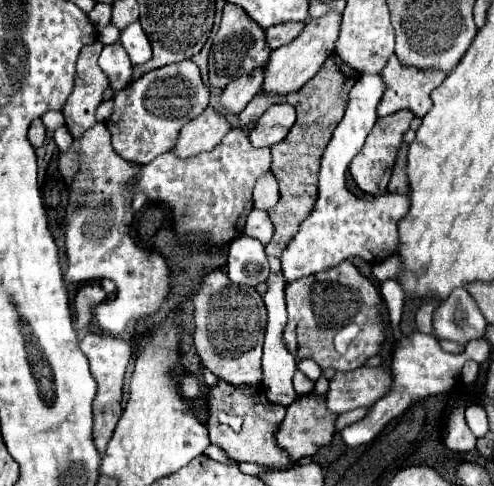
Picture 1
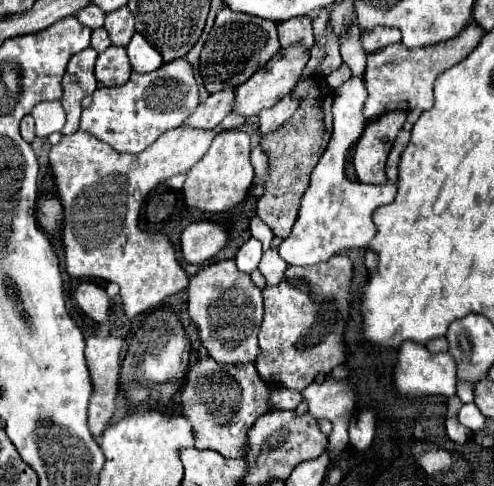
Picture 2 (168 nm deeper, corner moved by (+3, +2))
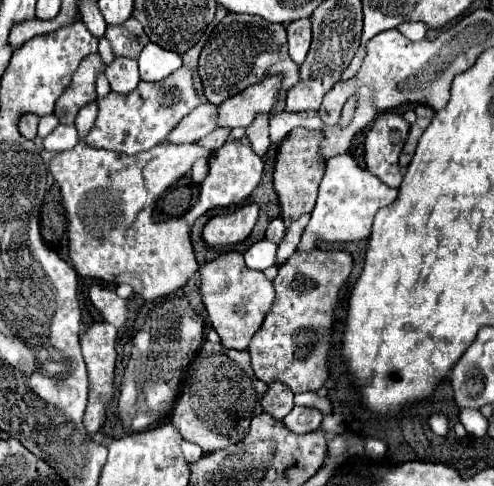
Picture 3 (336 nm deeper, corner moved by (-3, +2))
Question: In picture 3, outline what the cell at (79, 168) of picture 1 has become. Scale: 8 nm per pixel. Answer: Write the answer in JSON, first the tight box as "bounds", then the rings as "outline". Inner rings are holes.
{"bounds":[50,104,212,302],"outline":[[[86,104],[76,116],[78,144],[72,150],[58,152],[50,160],[50,172],[60,186],[68,218],[70,260],[80,276],[112,284],[130,284],[138,296],[142,296],[146,302],[154,302],[162,296],[174,294],[198,272],[188,222],[184,218],[182,222],[154,222],[152,220],[154,204],[168,188],[174,187],[184,174],[190,172],[192,164],[198,158],[208,158],[212,152],[208,148],[202,148],[200,144],[158,144],[152,150],[134,156],[112,150],[98,150],[86,144],[86,134],[90,132],[86,124],[94,124],[96,114],[98,114],[96,104]]]}

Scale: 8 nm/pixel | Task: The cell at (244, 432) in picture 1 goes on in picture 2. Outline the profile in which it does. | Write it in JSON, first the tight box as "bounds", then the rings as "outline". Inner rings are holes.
{"bounds":[182,356,270,458],"outline":[[[210,356],[196,358],[182,390],[182,416],[192,424],[194,446],[200,450],[214,450],[224,458],[242,458],[248,428],[258,416],[270,410],[268,394],[270,388],[258,376],[252,362],[244,366],[224,366]],[[236,400],[240,400],[238,408]]]}

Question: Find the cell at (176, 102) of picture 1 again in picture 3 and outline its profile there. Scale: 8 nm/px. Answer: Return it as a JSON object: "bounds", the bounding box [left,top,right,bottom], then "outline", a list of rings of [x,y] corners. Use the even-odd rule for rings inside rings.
{"bounds":[86,66,200,156],"outline":[[[182,66],[160,82],[140,80],[138,88],[132,90],[130,94],[110,92],[108,96],[98,98],[96,104],[98,118],[92,130],[88,132],[86,142],[94,148],[116,150],[132,156],[164,142],[166,136],[176,128],[176,124],[200,104],[200,96],[196,94],[192,82],[192,70],[188,66]]]}

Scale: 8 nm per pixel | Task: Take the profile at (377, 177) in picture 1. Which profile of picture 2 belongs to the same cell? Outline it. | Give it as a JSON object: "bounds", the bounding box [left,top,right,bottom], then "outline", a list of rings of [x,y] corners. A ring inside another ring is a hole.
{"bounds":[354,110,406,184],"outline":[[[396,110],[366,124],[364,134],[360,136],[354,152],[354,168],[360,182],[364,184],[388,182],[384,174],[386,158],[404,122],[406,122],[406,112]]]}

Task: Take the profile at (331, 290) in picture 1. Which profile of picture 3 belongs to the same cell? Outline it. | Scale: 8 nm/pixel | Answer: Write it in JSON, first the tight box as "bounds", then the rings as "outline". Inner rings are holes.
{"bounds":[248,250,352,394],"outline":[[[312,250],[308,254],[294,252],[286,264],[278,268],[278,276],[274,278],[274,290],[276,298],[266,314],[266,320],[262,328],[252,338],[248,352],[252,356],[252,368],[256,376],[266,382],[282,382],[286,384],[294,394],[300,392],[316,392],[322,388],[322,384],[328,378],[328,366],[326,360],[332,352],[332,326],[334,326],[334,308],[338,304],[338,292],[342,284],[348,280],[352,272],[352,256],[348,252],[340,250]]]}

